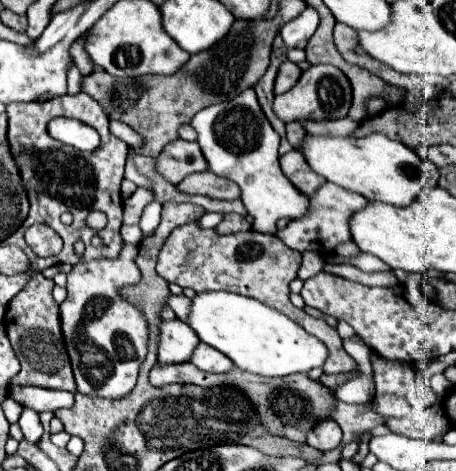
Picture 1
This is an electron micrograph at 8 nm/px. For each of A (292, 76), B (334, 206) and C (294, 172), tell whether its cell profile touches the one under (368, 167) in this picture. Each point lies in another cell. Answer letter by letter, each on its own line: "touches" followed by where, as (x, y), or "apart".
A: apart
B: touches (349, 190)
C: touches (311, 167)

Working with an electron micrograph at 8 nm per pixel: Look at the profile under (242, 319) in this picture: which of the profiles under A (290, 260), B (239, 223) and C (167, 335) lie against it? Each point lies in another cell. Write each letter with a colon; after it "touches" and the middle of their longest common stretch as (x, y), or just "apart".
A: touches (278, 311)
B: apart
C: touches (193, 330)

